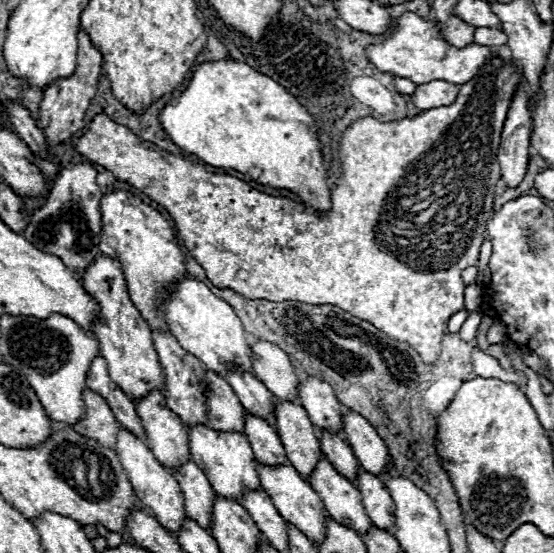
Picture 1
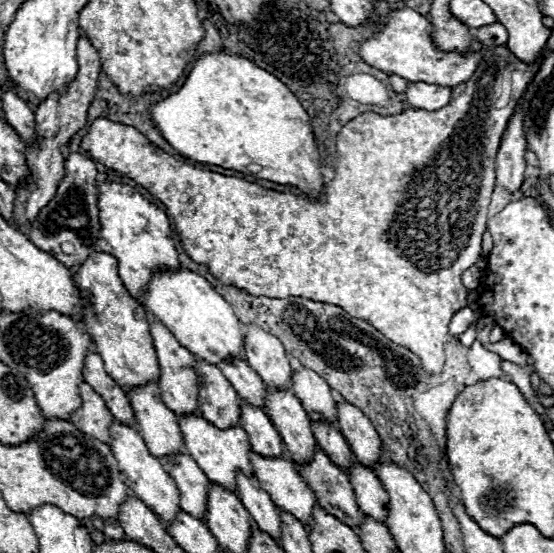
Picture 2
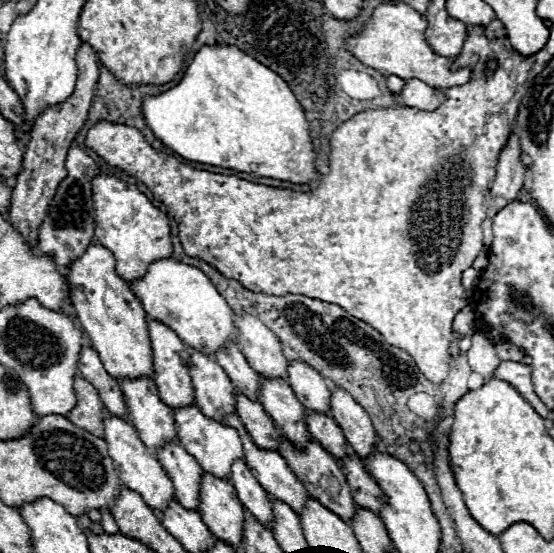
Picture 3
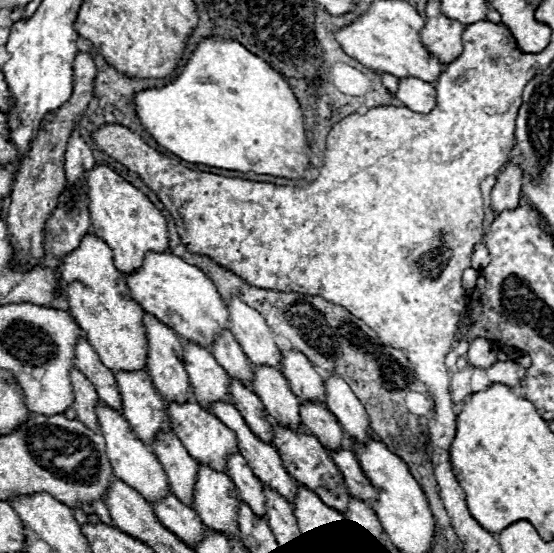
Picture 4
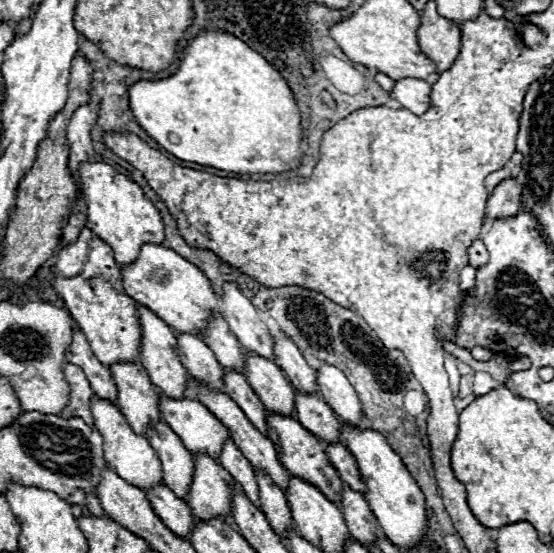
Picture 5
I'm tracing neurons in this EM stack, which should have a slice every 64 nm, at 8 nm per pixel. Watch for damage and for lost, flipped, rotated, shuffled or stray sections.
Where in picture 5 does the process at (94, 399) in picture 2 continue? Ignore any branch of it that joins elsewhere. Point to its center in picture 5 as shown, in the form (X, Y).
(81, 394)

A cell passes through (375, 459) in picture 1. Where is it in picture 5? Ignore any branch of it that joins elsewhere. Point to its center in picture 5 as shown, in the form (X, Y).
(338, 393)

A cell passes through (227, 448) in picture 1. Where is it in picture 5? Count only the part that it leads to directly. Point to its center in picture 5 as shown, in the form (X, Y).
(198, 428)

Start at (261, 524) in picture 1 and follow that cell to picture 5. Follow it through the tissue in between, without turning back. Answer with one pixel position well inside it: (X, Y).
(233, 460)

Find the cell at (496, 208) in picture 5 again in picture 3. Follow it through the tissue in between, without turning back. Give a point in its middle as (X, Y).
(511, 171)

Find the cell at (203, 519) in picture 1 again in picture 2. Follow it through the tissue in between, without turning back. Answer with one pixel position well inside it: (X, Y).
(194, 488)

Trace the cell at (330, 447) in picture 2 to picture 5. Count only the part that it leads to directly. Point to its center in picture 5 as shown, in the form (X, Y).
(312, 413)

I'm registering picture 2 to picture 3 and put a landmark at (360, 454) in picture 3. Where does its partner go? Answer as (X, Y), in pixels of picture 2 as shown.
(360, 454)

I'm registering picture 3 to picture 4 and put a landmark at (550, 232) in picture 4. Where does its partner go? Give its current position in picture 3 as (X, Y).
(550, 232)

